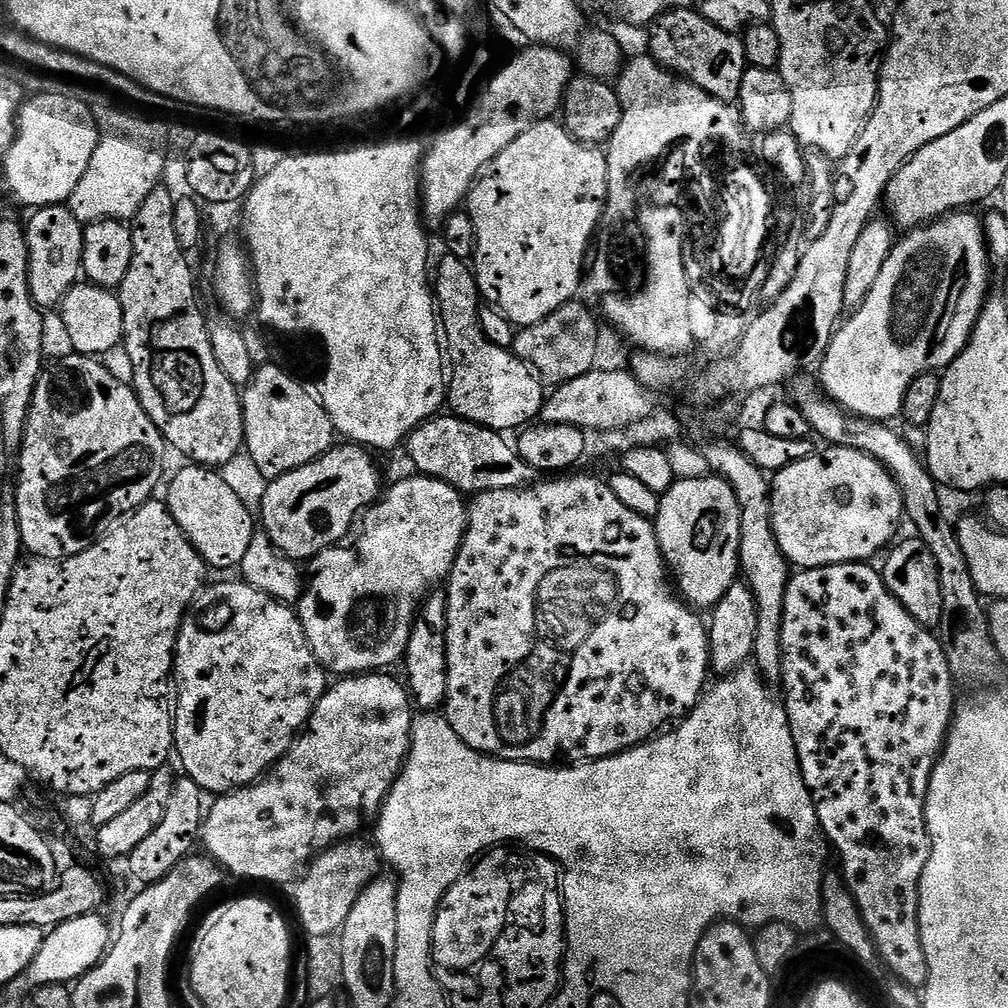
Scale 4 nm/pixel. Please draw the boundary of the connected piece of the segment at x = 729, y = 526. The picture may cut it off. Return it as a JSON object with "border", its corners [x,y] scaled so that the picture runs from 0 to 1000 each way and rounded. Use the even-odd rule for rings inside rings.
{"border":[[[709,470],[672,476],[665,482],[665,486],[656,492],[655,505],[649,513],[649,519],[655,548],[659,551],[662,566],[673,580],[674,590],[688,604],[706,604],[716,593],[716,589],[720,589],[720,585],[724,585],[724,581],[731,578],[734,566],[734,503],[726,480]]]}

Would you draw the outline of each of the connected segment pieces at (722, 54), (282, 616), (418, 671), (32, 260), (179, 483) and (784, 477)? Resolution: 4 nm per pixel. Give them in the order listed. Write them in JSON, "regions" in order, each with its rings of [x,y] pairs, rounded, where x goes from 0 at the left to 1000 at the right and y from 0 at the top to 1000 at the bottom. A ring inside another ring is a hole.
{"regions":[[[[668,8],[660,12],[646,25],[645,31],[647,37],[643,40],[642,51],[658,67],[692,84],[710,99],[733,100],[736,77],[743,66],[733,35],[712,30],[712,26],[700,22],[700,18],[687,8]]],[[[214,579],[203,582],[198,590],[190,596],[187,606],[183,608],[183,616],[179,619],[179,627],[175,630],[175,649],[173,652],[173,746],[179,749],[179,758],[183,761],[182,769],[191,774],[203,787],[225,788],[233,786],[236,782],[245,782],[247,778],[254,777],[271,758],[276,757],[288,745],[305,719],[313,697],[320,692],[327,675],[323,664],[312,653],[306,640],[304,629],[298,620],[298,612],[287,600],[279,599],[263,587],[249,583],[247,579]]],[[[429,585],[421,593],[413,616],[407,625],[407,637],[399,663],[405,666],[403,682],[417,704],[433,704],[444,690],[444,654],[442,653],[442,625],[444,624],[444,589],[440,585]]],[[[65,204],[38,206],[31,211],[32,219],[27,219],[28,235],[28,287],[36,305],[41,308],[55,307],[63,298],[63,294],[80,277],[83,264],[83,228],[84,223]]],[[[201,462],[186,463],[172,474],[167,484],[167,509],[207,564],[237,564],[240,554],[244,554],[244,546],[248,546],[248,538],[256,531],[255,517],[236,491],[224,482],[217,467]]],[[[821,442],[816,446],[818,448],[807,447],[805,452],[796,454],[796,458],[780,462],[764,476],[766,526],[783,561],[794,565],[864,557],[868,548],[876,549],[886,539],[885,531],[893,516],[895,520],[898,515],[893,484],[873,459],[851,446],[828,442]]]]}

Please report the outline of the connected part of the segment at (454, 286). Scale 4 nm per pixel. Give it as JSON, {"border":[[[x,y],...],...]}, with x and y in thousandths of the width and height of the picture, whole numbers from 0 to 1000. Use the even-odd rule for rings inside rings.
{"border":[[[445,253],[438,259],[438,266],[431,273],[431,301],[435,321],[438,326],[438,337],[442,342],[442,357],[446,362],[446,376],[442,381],[443,404],[452,413],[465,417],[466,420],[488,425],[497,431],[504,431],[507,425],[516,427],[527,422],[540,405],[541,382],[520,358],[512,354],[511,349],[490,343],[480,334],[480,329],[476,326],[476,285],[472,283],[471,269],[461,259]]]}

